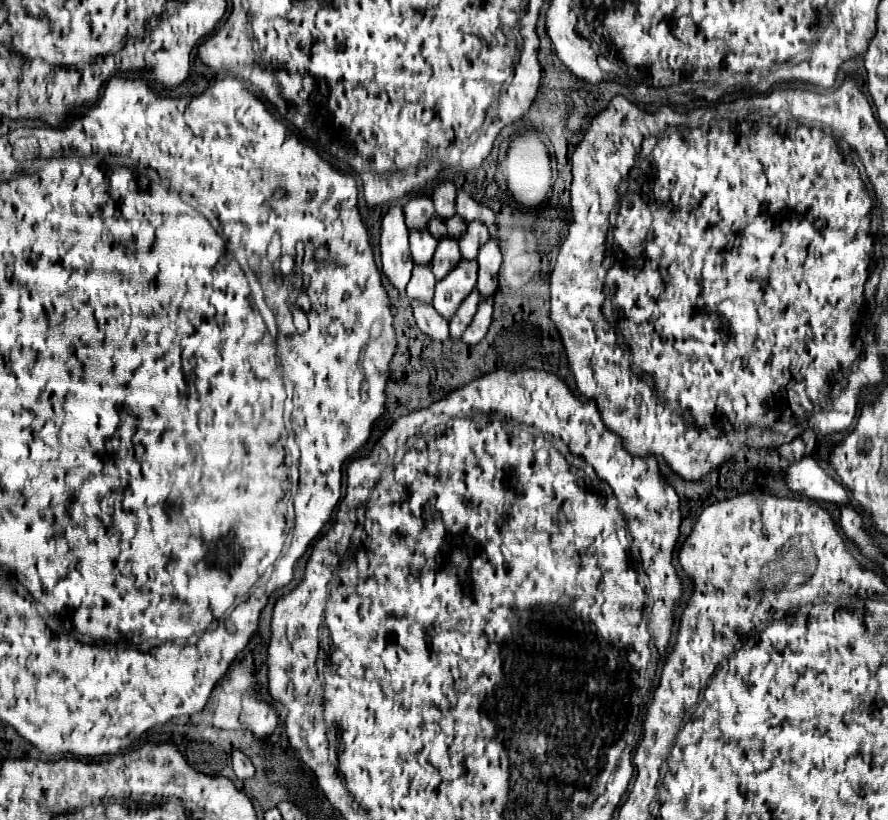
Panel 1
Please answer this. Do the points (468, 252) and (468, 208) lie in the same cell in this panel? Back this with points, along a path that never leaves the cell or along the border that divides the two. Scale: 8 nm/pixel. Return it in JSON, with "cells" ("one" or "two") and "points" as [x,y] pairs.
{"cells":"two","points":[[467,224],[470,223],[470,221],[481,221],[482,223],[484,223],[484,225],[488,226],[488,229],[491,233],[491,238]]}

